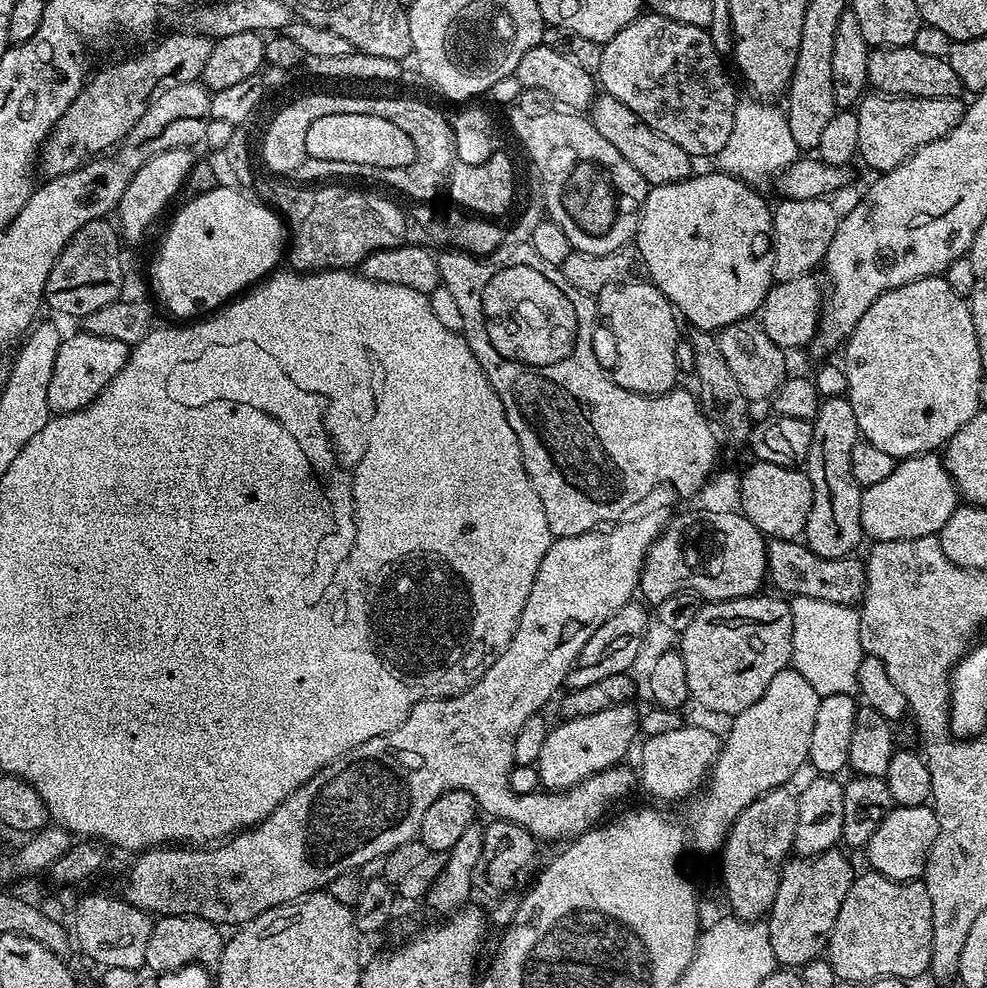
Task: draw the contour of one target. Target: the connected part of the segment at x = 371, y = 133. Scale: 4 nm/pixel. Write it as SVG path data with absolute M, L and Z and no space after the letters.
M326 114L326 118L318 118L318 122L314 122L314 126L310 126L310 130L306 130L306 153L314 159L330 159L332 162L352 162L364 163L366 166L388 168L391 170L399 170L402 167L408 167L416 161L416 152L414 142L411 141L409 134L403 130L403 123L392 121L388 116L375 116L374 114Z

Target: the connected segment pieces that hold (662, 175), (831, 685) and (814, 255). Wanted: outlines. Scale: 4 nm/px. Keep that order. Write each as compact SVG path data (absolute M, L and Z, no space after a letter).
M607 94L593 96L586 116L592 121L594 130L598 130L598 134L602 134L602 138L606 138L606 142L610 142L610 146L614 146L614 150L618 150L618 154L622 154L622 158L626 158L626 162L630 162L630 166L634 166L634 170L642 174L649 186L673 184L693 175L693 157L682 150L682 146L670 142L670 138L662 138L654 130L650 130L650 126L646 126L646 122L642 122L642 118L638 118L638 114L630 110L630 106L618 102L618 98Z
M794 596L790 600L792 606L792 662L791 667L798 670L798 674L802 674L802 678L806 678L806 682L810 682L810 686L814 686L814 690L820 696L829 696L830 694L853 694L858 689L858 666L862 666L862 658L866 655L862 646L862 630L860 629L860 614L859 611L851 604L835 604L834 602L822 602L822 598L810 598L809 596Z
M828 198L819 200L785 200L775 205L772 213L772 279L776 282L790 282L790 278L798 278L815 273L823 265L824 255L834 238L834 230L838 230L840 216L833 201Z

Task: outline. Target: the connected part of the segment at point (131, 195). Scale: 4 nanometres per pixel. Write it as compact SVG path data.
M171 148L150 158L150 162L146 162L146 166L142 166L142 170L138 170L134 178L130 178L130 186L126 186L118 205L118 232L127 243L128 240L132 244L138 243L147 234L148 227L163 214L164 207L179 194L180 188L182 192L189 174L192 173L192 154L192 148Z

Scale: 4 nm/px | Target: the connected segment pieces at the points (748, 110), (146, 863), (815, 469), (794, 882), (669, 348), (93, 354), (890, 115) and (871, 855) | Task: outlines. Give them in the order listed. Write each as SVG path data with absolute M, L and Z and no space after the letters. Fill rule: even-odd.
M760 98L741 99L734 110L734 130L726 146L715 157L719 171L753 186L760 186L763 180L771 181L779 176L784 168L790 167L801 155L802 149L794 142L790 134L788 118L783 107L775 108L775 103L765 102Z
M656 512L627 520L607 530L553 539L546 558L542 558L542 566L538 566L534 586L530 586L530 598L522 606L510 646L502 650L494 666L472 688L447 700L418 702L398 727L384 736L370 738L370 742L362 742L362 746L318 770L314 778L298 786L294 794L287 796L254 828L246 828L211 846L161 846L139 853L128 872L123 899L157 917L197 916L217 926L239 926L266 910L293 904L313 892L327 889L338 874L360 870L371 860L389 856L402 842L417 839L422 814L430 810L430 802L450 790L466 790L476 799L477 809L483 815L485 812L488 818L514 822L541 841L560 840L563 836L575 838L603 821L609 815L608 807L618 803L632 787L637 787L638 776L633 769L631 772L625 766L607 768L583 780L575 794L544 794L548 796L514 794L510 790L510 770L514 766L515 738L526 720L547 706L548 699L556 692L552 683L567 681L568 671L578 654L582 654L582 646L590 642L590 634L637 595L644 555L663 532L666 520Z
M830 396L821 403L811 425L812 441L806 471L814 486L814 502L810 506L810 518L804 527L802 540L816 556L843 560L851 557L860 540L865 539L860 517L862 489L854 478L854 470L850 470L850 450L854 450L861 439L858 418L854 418L854 410L845 397Z
M840 850L819 852L816 856L792 858L785 863L778 882L778 894L774 894L772 911L766 917L770 930L770 946L774 949L777 965L799 970L805 964L819 960L825 955L828 939L834 930L834 918L838 918L838 910L842 910L842 901L846 898L846 890L850 890L853 879L852 864Z
M651 282L611 284L600 292L598 312L608 319L612 340L616 343L616 369L610 375L619 388L643 396L660 396L678 384L676 347L682 332L676 325L678 313L672 303Z
M77 330L73 336L65 335L58 346L50 386L46 390L52 414L77 412L98 398L98 394L126 366L130 346L114 338L98 338L94 334Z
M868 94L859 101L858 107L855 109L856 117L858 118L858 146L860 147L858 156L862 161L865 160L870 167L873 168L873 173L883 174L894 170L901 162L913 156L919 148L926 146L935 140L941 140L946 134L950 134L950 130L954 130L954 126L958 126L958 122L962 122L964 117L965 101L960 96L947 96L946 98L918 98L917 96L885 96L883 94Z
M893 807L878 826L878 830L874 830L874 838L870 838L870 842L866 845L868 860L872 863L869 864L871 871L882 874L891 880L907 882L921 879L937 834L938 818L931 807Z

